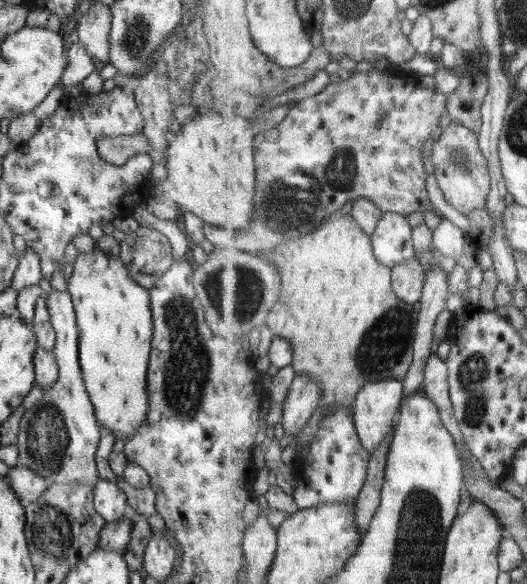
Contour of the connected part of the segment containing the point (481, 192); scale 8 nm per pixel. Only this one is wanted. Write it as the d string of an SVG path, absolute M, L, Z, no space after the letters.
M455 121L433 145L435 175L448 202L466 215L477 208L488 207L490 193L493 191L493 170L491 160L481 145L479 132Z

